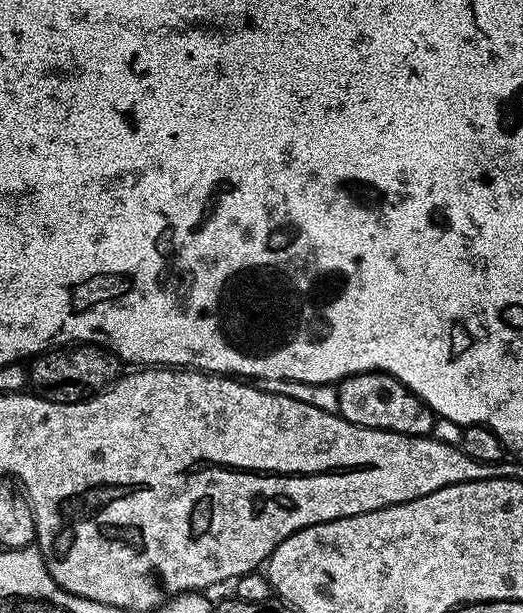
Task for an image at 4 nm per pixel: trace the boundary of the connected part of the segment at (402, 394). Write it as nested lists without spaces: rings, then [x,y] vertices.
[[[354,373],[337,382],[338,406],[336,412],[348,423],[376,431],[392,431],[400,435],[429,437],[435,432],[436,415],[400,379],[387,373]]]

